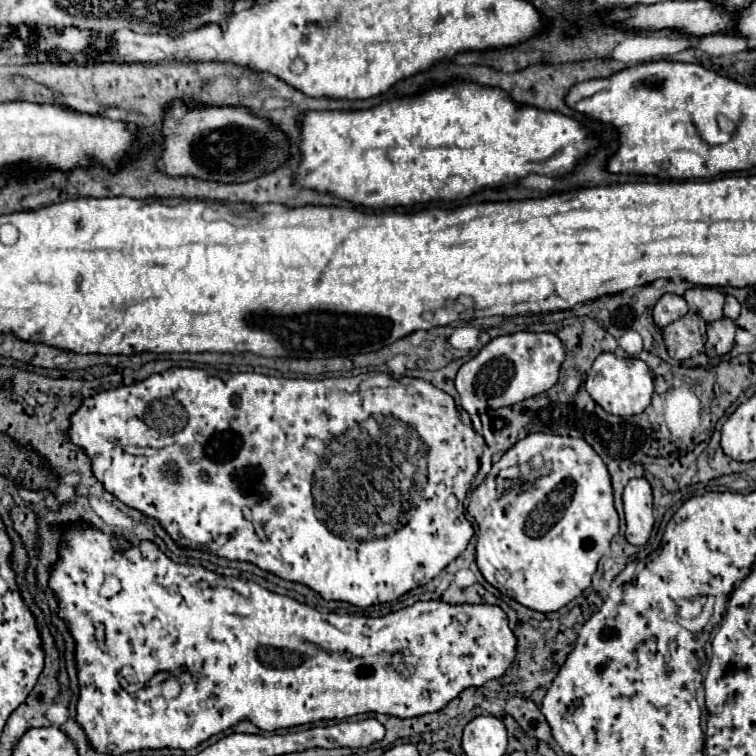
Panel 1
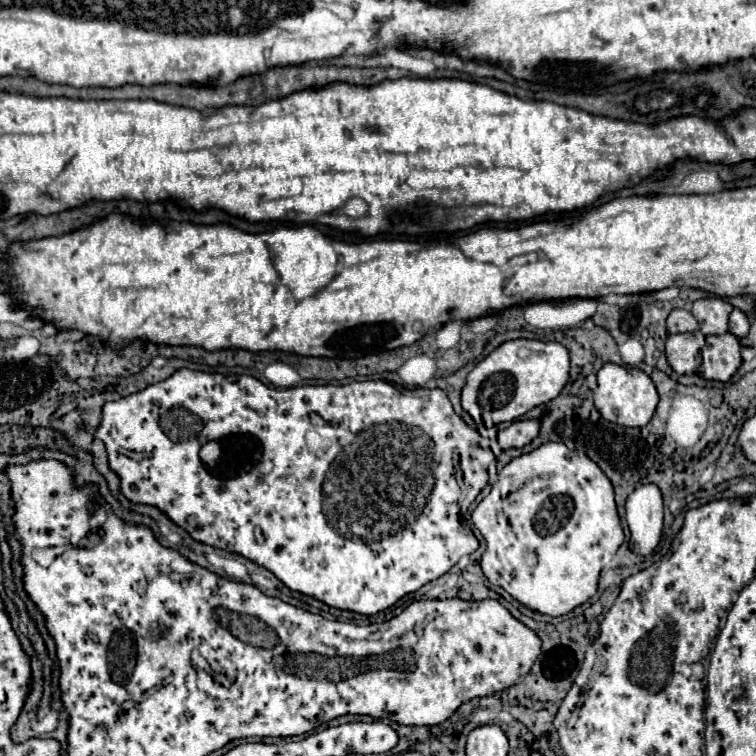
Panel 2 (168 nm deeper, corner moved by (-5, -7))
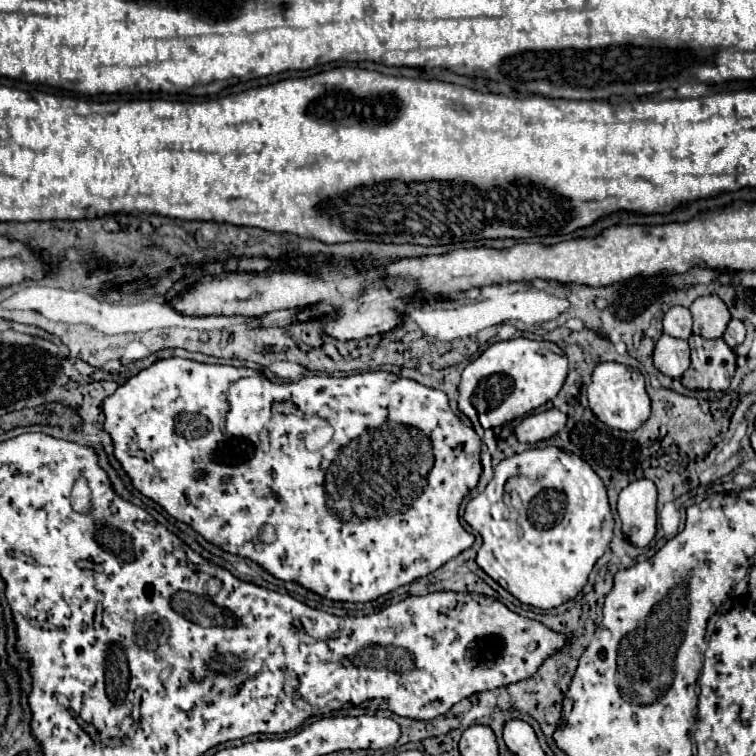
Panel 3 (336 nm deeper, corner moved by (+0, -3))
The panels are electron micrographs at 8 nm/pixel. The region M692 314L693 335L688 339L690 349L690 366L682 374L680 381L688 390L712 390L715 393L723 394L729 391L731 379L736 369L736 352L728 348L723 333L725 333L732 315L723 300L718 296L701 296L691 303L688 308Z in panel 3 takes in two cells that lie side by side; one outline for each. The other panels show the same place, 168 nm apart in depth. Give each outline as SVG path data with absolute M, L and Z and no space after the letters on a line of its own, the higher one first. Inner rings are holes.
M701 296L688 308L692 314L693 334L703 339L723 337L732 315L723 300L718 296Z
M692 335L688 339L690 366L680 381L688 390L712 390L723 394L729 391L736 369L736 352L728 348L725 340L703 339Z

